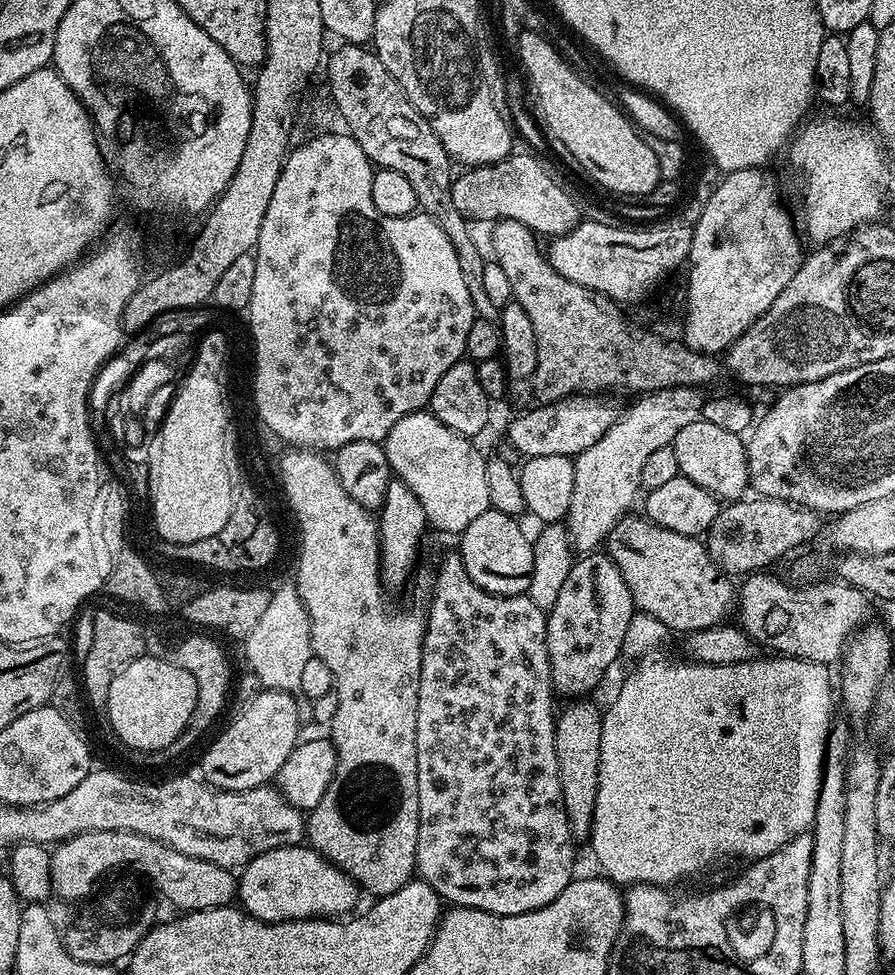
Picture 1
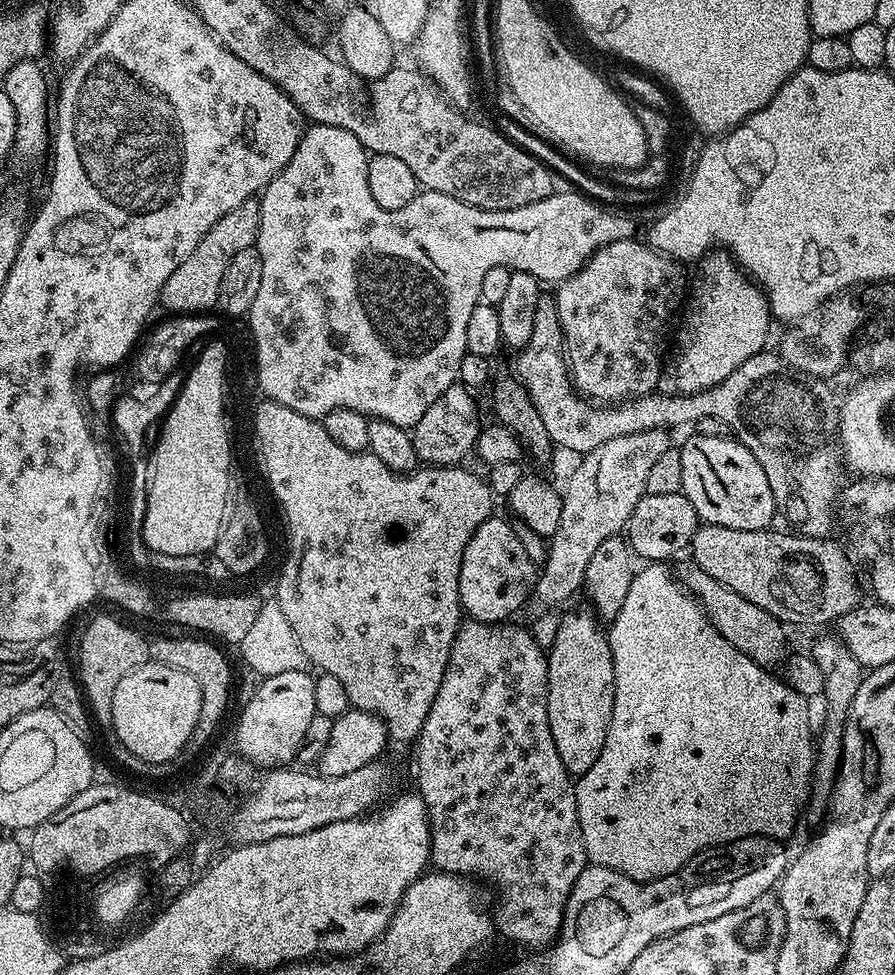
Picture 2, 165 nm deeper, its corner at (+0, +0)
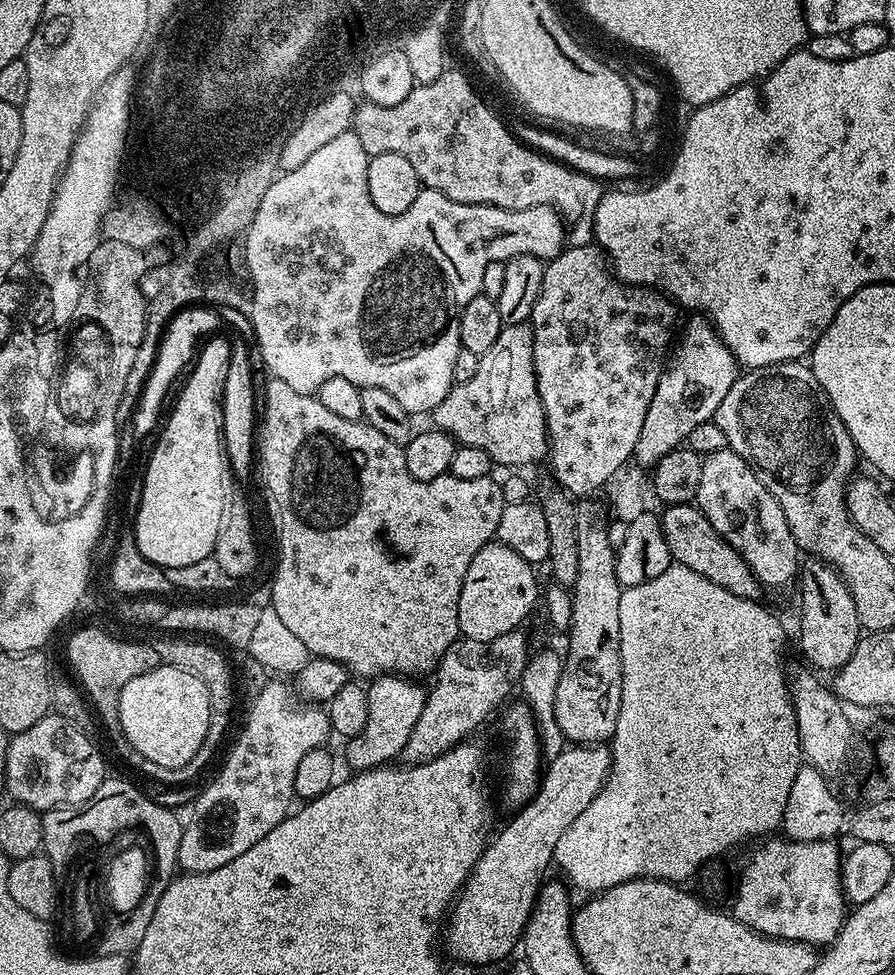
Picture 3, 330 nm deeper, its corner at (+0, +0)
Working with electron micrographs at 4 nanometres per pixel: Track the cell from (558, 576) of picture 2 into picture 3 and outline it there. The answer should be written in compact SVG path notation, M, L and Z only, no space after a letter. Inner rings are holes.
M517 630L502 634L502 638L494 638L489 644L463 638L452 643L436 666L436 681L432 688L430 684L427 689L422 718L418 718L410 734L410 742L406 742L402 753L404 764L425 764L446 754L454 745L471 737L468 735L496 707L499 709L509 699L507 696L511 694L512 687L515 689L521 683L523 670L530 657L528 640L522 633Z

